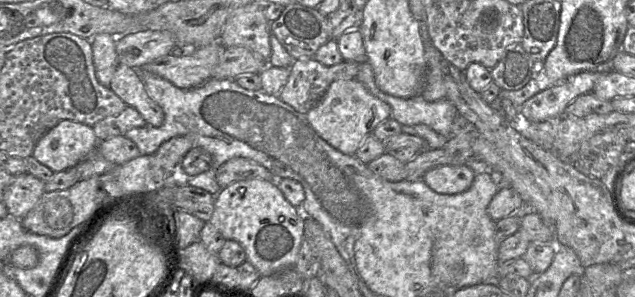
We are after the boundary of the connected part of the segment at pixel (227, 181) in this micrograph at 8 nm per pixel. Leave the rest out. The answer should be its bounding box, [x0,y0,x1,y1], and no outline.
[216,157,276,188]

